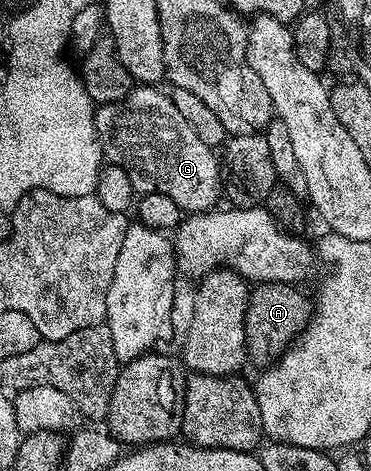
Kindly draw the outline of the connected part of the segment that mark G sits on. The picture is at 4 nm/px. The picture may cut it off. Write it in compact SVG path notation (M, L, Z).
M135 87L132 88L130 95L125 99L121 99L117 103L109 103L108 105L100 105L95 111L95 130L97 131L97 139L99 146L103 149L103 156L116 169L124 169L129 175L129 183L135 188L136 194L144 193L160 193L161 195L169 195L169 199L173 199L173 203L177 203L177 207L183 210L184 214L206 213L218 206L221 201L221 186L219 183L219 157L216 150L212 146L201 143L201 138L197 135L197 131L193 131L193 127L189 127L189 122L181 116L181 111L177 111L177 107L171 102L170 96L166 92L162 93L159 87Z

